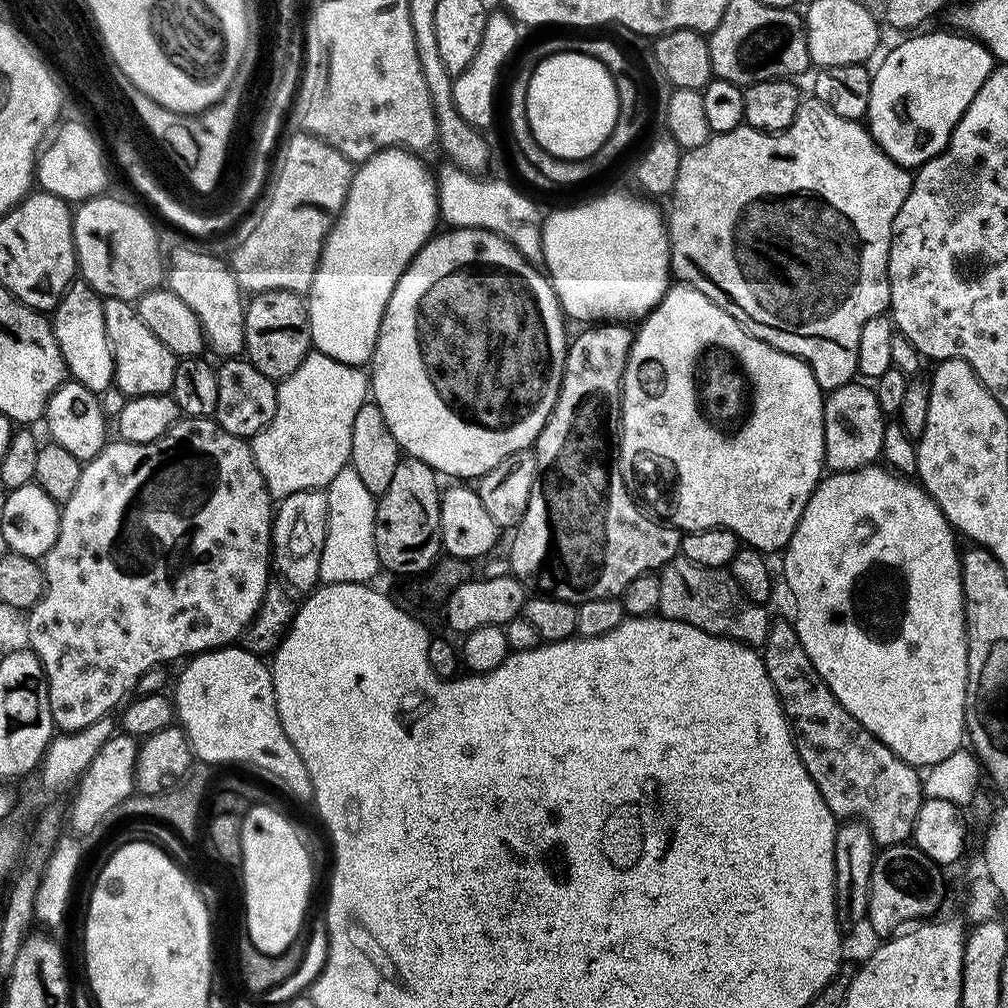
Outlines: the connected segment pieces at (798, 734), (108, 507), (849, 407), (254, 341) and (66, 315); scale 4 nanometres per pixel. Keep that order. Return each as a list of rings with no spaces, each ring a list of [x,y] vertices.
[[[773,619],[762,645],[766,674],[792,729],[792,741],[837,821],[860,821],[880,846],[902,844],[911,837],[925,794],[922,776],[878,739],[834,698],[830,686],[812,669],[791,619]]]
[[[180,418],[172,425],[172,429],[168,431],[167,436],[154,442],[146,442],[145,444],[135,444],[134,442],[126,442],[117,439],[115,442],[109,442],[104,445],[104,449],[99,452],[93,460],[87,461],[80,469],[80,477],[78,478],[78,486],[74,486],[74,494],[70,494],[68,500],[63,501],[60,509],[60,533],[54,546],[42,558],[42,567],[44,569],[44,596],[35,606],[27,609],[27,647],[35,653],[37,658],[42,662],[44,673],[46,674],[46,682],[48,683],[48,693],[50,694],[50,714],[52,715],[52,723],[61,733],[77,732],[98,722],[98,718],[109,715],[113,710],[112,707],[127,694],[131,688],[135,689],[147,672],[157,666],[167,665],[167,660],[180,660],[191,658],[202,652],[211,652],[214,648],[227,648],[235,645],[236,640],[245,635],[251,627],[253,620],[259,614],[261,606],[263,606],[264,596],[270,587],[268,580],[268,568],[270,572],[270,545],[272,543],[272,522],[274,519],[274,499],[268,493],[264,484],[263,476],[259,472],[258,466],[255,464],[254,454],[252,453],[251,443],[242,438],[238,438],[234,434],[226,434],[226,430],[222,430],[222,426],[216,424],[212,418]]]
[[[859,382],[843,384],[831,389],[824,397],[824,462],[832,472],[855,472],[857,468],[875,465],[882,456],[882,438],[886,417],[878,406],[878,398],[871,387]]]
[[[275,288],[255,293],[244,309],[244,352],[255,368],[266,378],[281,382],[298,370],[312,348],[312,335],[308,325],[308,309],[297,293]]]
[[[83,278],[73,280],[72,285],[64,291],[51,313],[50,323],[67,375],[86,386],[86,390],[97,394],[103,394],[113,387],[116,375],[112,347],[106,334],[104,300]]]

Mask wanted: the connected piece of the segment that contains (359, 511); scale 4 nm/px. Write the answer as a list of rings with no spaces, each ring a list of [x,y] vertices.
[[[347,466],[340,469],[326,487],[328,497],[328,533],[322,546],[322,558],[320,559],[320,580],[326,584],[359,584],[362,576],[356,573],[356,548],[366,544],[366,524],[364,528],[364,508],[371,509],[374,504],[374,496],[368,493],[365,477],[358,474],[354,467]]]

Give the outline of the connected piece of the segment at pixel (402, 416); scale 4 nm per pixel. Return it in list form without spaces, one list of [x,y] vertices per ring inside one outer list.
[[[452,228],[444,231],[448,232],[441,231],[433,235],[409,262],[390,294],[388,305],[384,307],[384,315],[378,321],[376,346],[370,361],[370,396],[378,410],[382,410],[382,418],[386,418],[386,426],[390,434],[394,434],[401,453],[413,460],[426,462],[437,474],[444,475],[445,472],[448,476],[479,478],[510,454],[531,449],[535,445],[560,397],[570,332],[564,329],[566,317],[556,291],[552,288],[552,281],[539,267],[536,269],[530,261],[524,260],[523,254],[508,241],[511,239],[507,235],[485,228]]]

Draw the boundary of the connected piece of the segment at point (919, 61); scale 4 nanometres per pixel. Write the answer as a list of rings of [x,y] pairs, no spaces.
[[[956,30],[947,31],[909,35],[909,40],[902,41],[872,72],[866,127],[878,147],[901,168],[919,169],[921,164],[944,151],[974,94],[978,94],[982,82],[986,82],[993,70],[994,57],[979,40]]]

